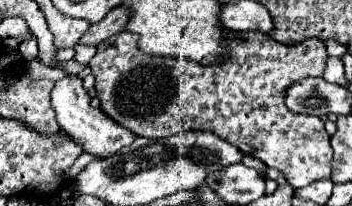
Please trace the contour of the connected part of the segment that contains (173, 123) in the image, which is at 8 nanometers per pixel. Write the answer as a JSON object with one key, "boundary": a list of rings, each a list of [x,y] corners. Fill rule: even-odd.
{"boundary":[[[123,31],[97,45],[97,55],[91,59],[89,67],[95,75],[95,89],[101,99],[101,109],[111,115],[119,125],[131,129],[141,137],[171,137],[187,131],[211,131],[225,139],[227,143],[241,149],[245,155],[261,159],[265,165],[279,169],[287,183],[295,189],[307,187],[313,181],[330,179],[333,149],[330,135],[327,135],[323,121],[319,117],[291,113],[283,103],[287,87],[305,77],[319,77],[327,65],[327,47],[321,39],[307,39],[295,47],[285,47],[275,39],[261,33],[237,33],[243,41],[237,41],[235,33],[227,31],[229,59],[219,65],[199,65],[175,57],[151,57],[139,51],[139,35]]]}

